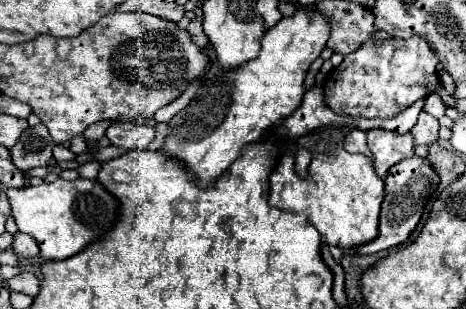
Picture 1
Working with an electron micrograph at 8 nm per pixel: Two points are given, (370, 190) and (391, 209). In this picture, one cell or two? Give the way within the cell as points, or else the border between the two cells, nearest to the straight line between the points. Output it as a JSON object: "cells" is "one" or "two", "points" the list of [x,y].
{"cells":"two","points":[[354,250],[358,245],[369,243],[377,237],[379,214],[385,197],[384,180]]}

